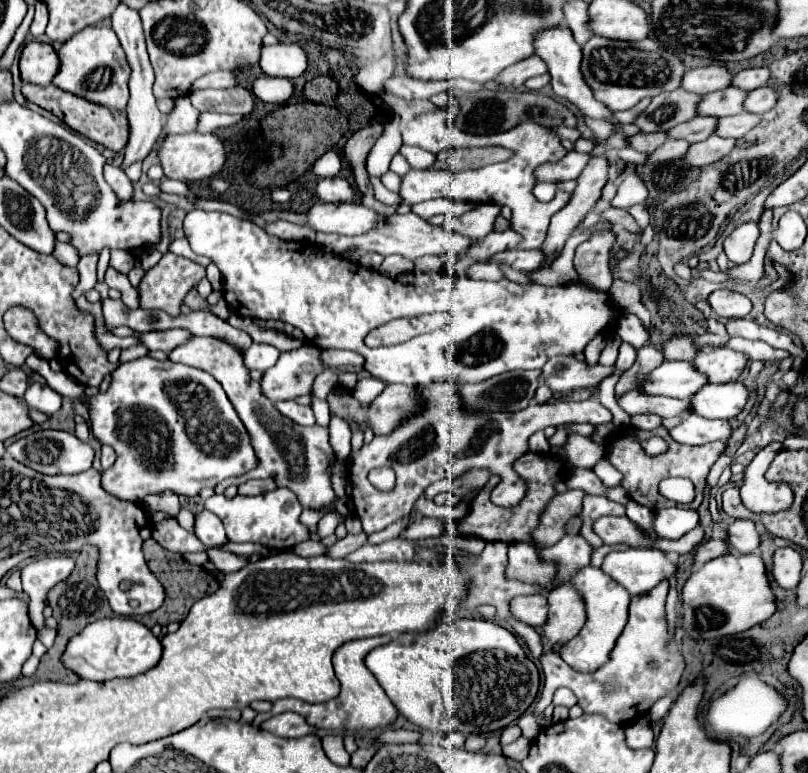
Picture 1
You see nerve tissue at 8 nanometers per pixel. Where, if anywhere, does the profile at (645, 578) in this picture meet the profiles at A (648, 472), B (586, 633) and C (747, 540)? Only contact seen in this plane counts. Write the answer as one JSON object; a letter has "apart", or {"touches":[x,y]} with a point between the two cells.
{"A":"apart","B":{"touches":[616,581]},"C":"apart"}

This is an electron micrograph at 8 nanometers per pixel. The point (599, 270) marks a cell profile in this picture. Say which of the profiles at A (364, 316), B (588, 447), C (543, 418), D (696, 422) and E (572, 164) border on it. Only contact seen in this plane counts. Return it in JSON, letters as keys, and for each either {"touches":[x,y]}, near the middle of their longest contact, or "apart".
{"A":{"touches":[593,287]},"B":"apart","C":"apart","D":"apart","E":"apart"}

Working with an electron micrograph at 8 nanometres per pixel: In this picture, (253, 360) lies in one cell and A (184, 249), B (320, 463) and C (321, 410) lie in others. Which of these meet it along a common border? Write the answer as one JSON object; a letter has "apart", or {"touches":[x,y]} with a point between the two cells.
{"A":"apart","B":{"touches":[244,362]},"C":"apart"}

